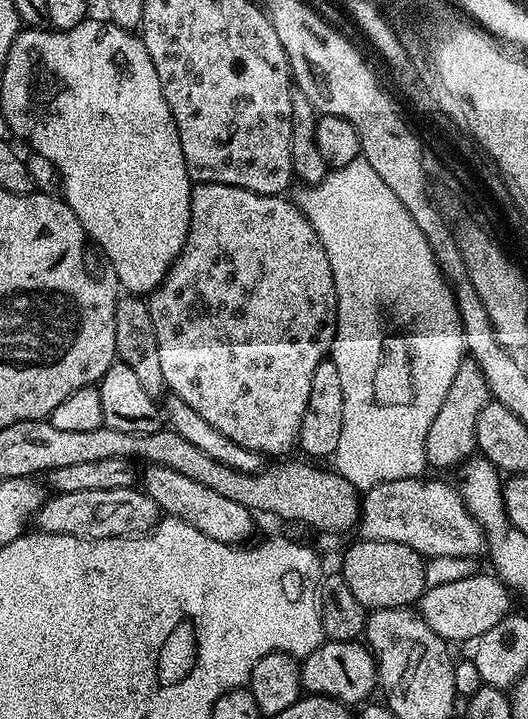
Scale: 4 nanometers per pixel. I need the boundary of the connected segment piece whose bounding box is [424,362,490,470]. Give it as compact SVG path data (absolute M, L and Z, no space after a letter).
M465 362L454 376L454 383L446 394L445 401L438 409L438 415L430 426L430 434L426 434L426 458L429 465L436 468L455 470L477 451L476 427L478 414L482 414L482 406L490 402L490 393L486 386L486 378L478 365Z

